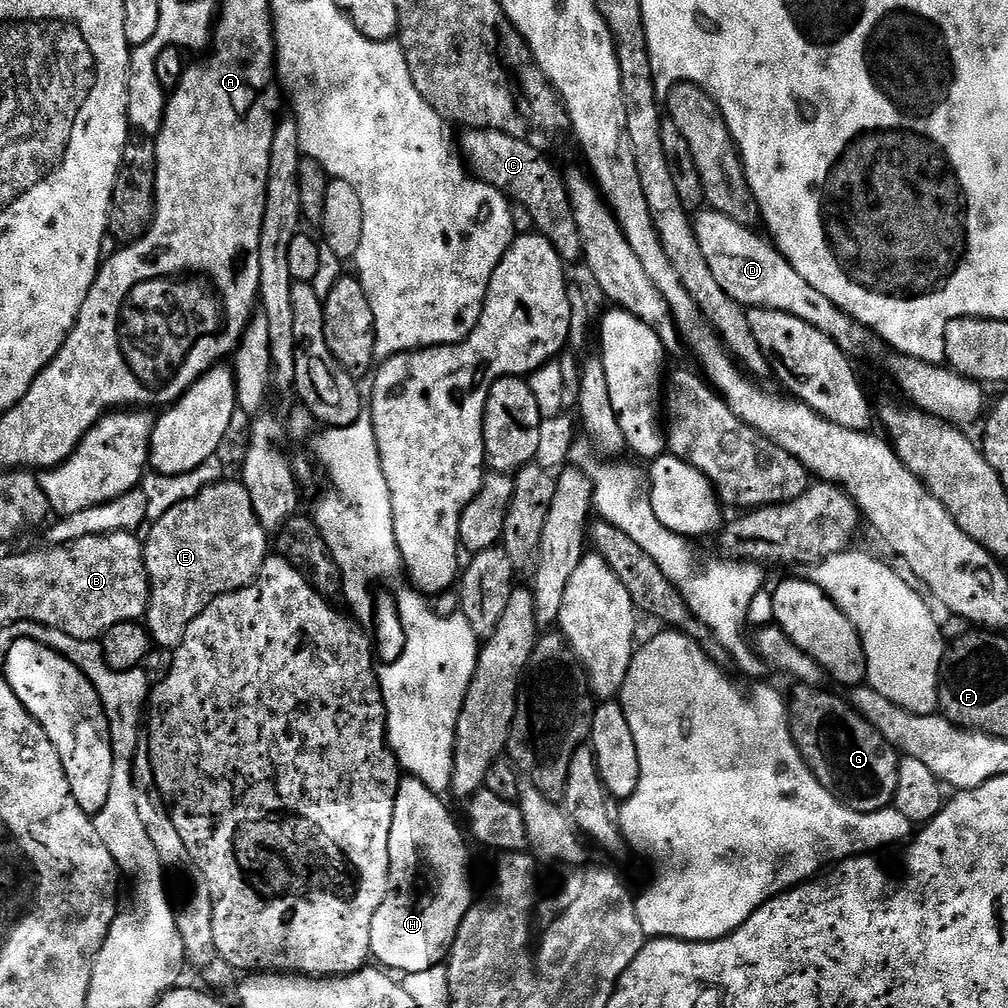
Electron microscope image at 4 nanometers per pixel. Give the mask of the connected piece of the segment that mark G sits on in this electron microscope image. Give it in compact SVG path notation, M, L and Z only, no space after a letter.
M796 684L792 697L786 700L788 708L788 725L792 731L794 742L808 763L808 769L818 778L818 782L841 804L853 808L855 812L883 812L893 803L898 784L898 766L901 753L878 734L866 718L862 718L847 699L827 692L824 686L815 684Z

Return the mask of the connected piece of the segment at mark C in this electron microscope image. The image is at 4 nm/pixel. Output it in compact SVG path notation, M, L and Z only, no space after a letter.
M469 128L463 133L465 136L458 140L458 148L462 153L462 159L470 169L471 175L478 180L485 180L490 186L494 186L508 197L513 205L524 208L534 218L535 231L545 236L552 245L561 260L576 262L581 259L580 239L578 238L578 226L574 223L574 210L570 210L570 198L564 185L564 177L561 169L556 169L547 160L545 153L535 148L522 138L516 138L505 132L499 132L493 128Z

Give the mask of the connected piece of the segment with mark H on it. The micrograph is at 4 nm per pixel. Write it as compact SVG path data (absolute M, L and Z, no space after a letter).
M411 778L401 779L396 791L394 818L388 839L388 895L372 919L372 956L380 959L379 963L385 969L397 968L400 974L443 965L448 953L452 951L452 943L462 920L474 901L472 884L468 881L465 833L462 830L460 833L447 806L440 800L443 799L437 793Z

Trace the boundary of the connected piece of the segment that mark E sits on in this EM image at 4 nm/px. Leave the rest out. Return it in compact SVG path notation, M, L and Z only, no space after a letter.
M223 478L216 483L205 485L193 497L186 498L167 510L162 518L154 521L147 532L148 540L146 536L143 541L144 565L148 571L149 587L146 627L151 643L157 649L175 649L190 622L194 622L194 618L202 614L210 601L251 584L270 555L270 534L262 526L262 522L258 522L258 514L254 514L254 506L250 503L250 494L239 479Z

